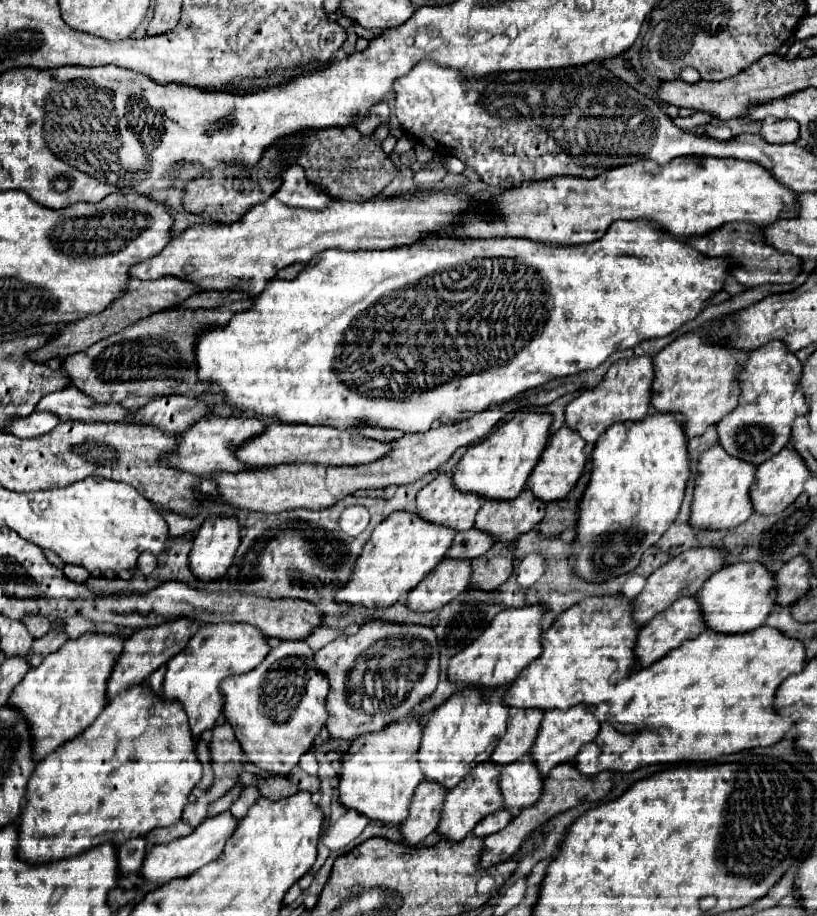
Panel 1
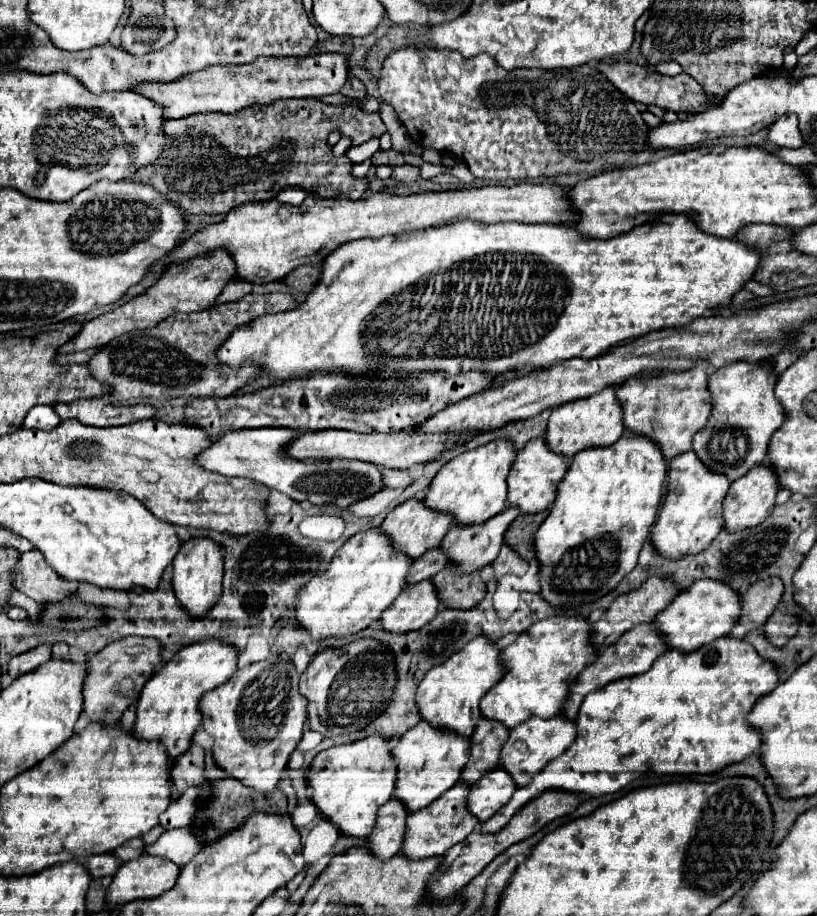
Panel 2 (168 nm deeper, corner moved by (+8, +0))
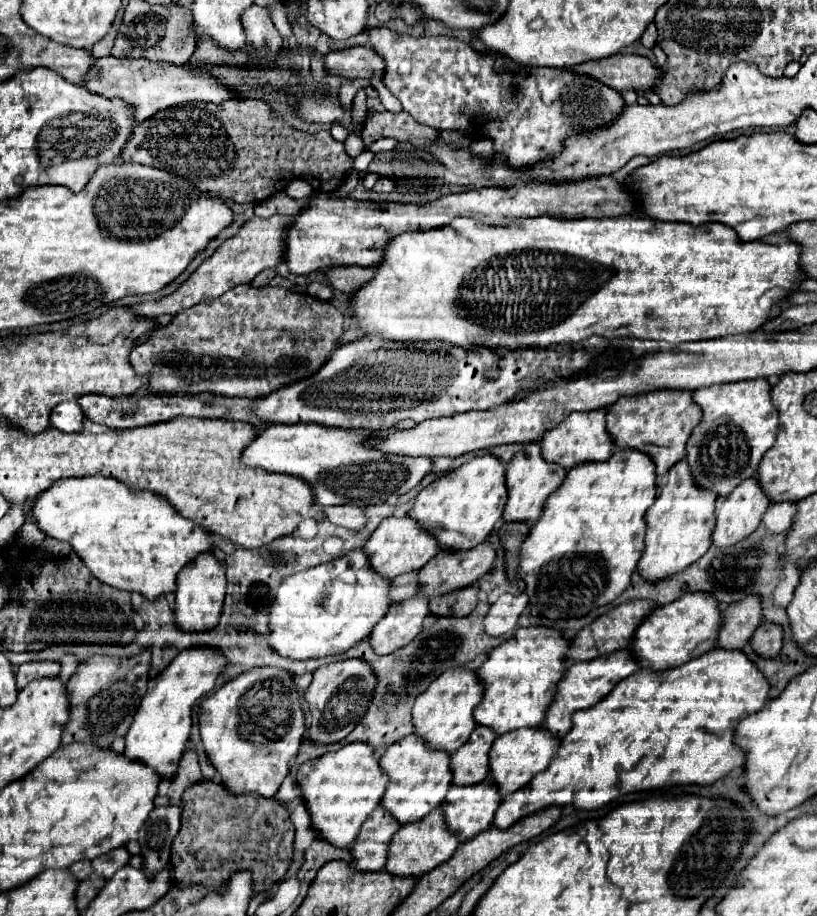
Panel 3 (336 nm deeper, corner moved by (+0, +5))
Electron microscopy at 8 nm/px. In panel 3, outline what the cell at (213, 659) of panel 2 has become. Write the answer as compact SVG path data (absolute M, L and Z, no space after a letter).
M194 646L176 654L164 672L148 682L148 692L140 702L134 722L126 734L124 756L152 766L162 778L170 778L178 770L184 746L192 732L192 706L214 690L226 668L226 656L212 646Z

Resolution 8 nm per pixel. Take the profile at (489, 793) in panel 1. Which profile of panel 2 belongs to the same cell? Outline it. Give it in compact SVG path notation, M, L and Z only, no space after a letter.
M456 783L456 787L436 799L436 803L430 803L428 807L424 807L424 811L416 811L416 815L408 815L400 853L406 859L426 859L444 855L450 847L462 843L478 825L476 819L472 819L472 815L468 815L468 811L464 809L464 797L468 795L468 791L470 787L460 787L460 783Z

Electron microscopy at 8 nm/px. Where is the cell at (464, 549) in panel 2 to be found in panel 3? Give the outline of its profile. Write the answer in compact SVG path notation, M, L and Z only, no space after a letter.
M490 540L480 542L472 550L448 550L448 548L440 548L436 558L432 558L432 562L428 562L420 570L422 594L426 594L430 598L434 594L446 594L450 590L476 584L486 572L492 570L494 562L496 562L496 550L494 550L494 544Z

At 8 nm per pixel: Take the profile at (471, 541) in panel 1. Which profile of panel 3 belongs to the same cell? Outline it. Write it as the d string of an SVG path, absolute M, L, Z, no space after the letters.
M412 570L408 574L402 574L400 578L394 578L392 580L392 590L390 590L392 602L404 602L404 600L416 596L420 592L418 576L420 576L420 570Z

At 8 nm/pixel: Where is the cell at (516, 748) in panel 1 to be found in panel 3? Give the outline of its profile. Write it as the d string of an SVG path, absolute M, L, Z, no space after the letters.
M476 726L470 734L468 742L452 754L452 784L456 786L472 786L488 778L488 752L492 748L496 734L488 730L488 726Z

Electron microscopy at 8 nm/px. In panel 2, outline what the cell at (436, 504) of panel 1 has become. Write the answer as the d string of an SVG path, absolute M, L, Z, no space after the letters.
M410 499L406 503L394 507L386 515L384 523L380 525L380 531L386 533L386 537L390 539L390 543L392 543L396 553L402 553L402 555L406 555L410 559L418 559L426 551L438 547L450 527L452 527L452 519L448 519L448 515L440 515L436 511L428 511L428 507L424 507L422 501Z

